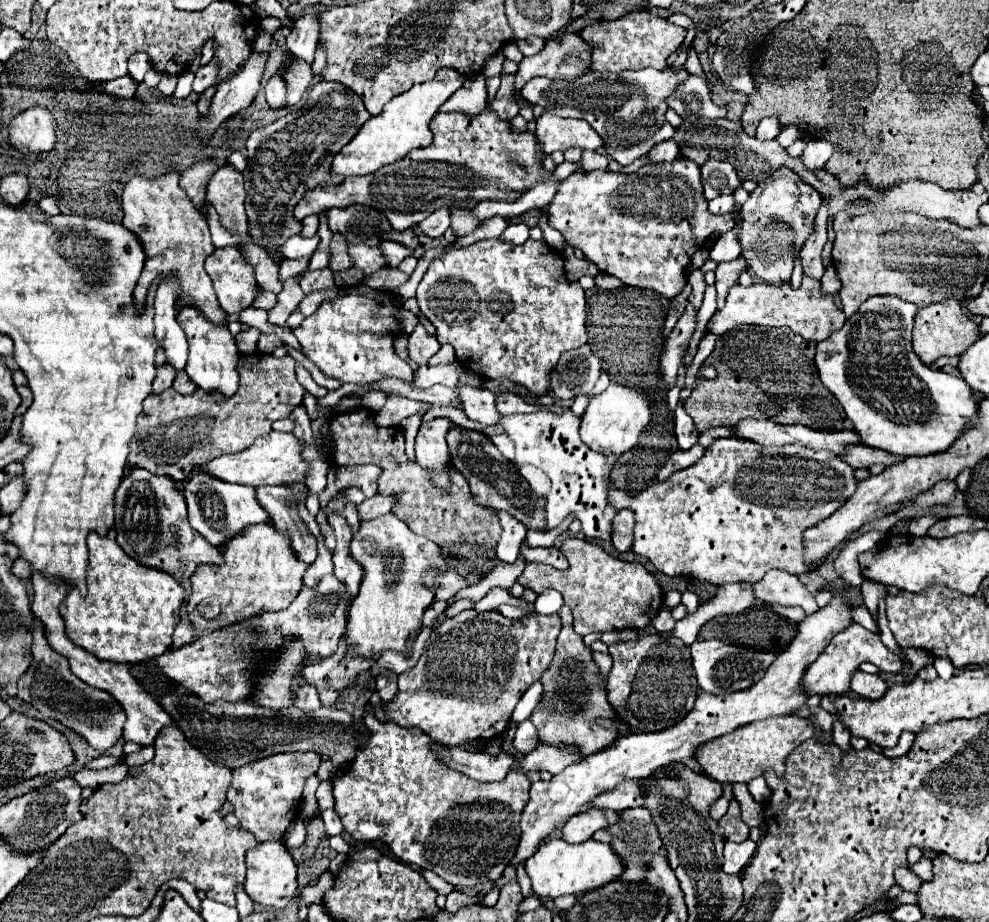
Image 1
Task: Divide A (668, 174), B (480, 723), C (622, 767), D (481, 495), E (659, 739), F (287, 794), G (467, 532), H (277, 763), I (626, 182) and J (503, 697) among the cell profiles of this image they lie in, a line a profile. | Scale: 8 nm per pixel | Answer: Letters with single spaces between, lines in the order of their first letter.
A I
B J
C E
D
F H
G

